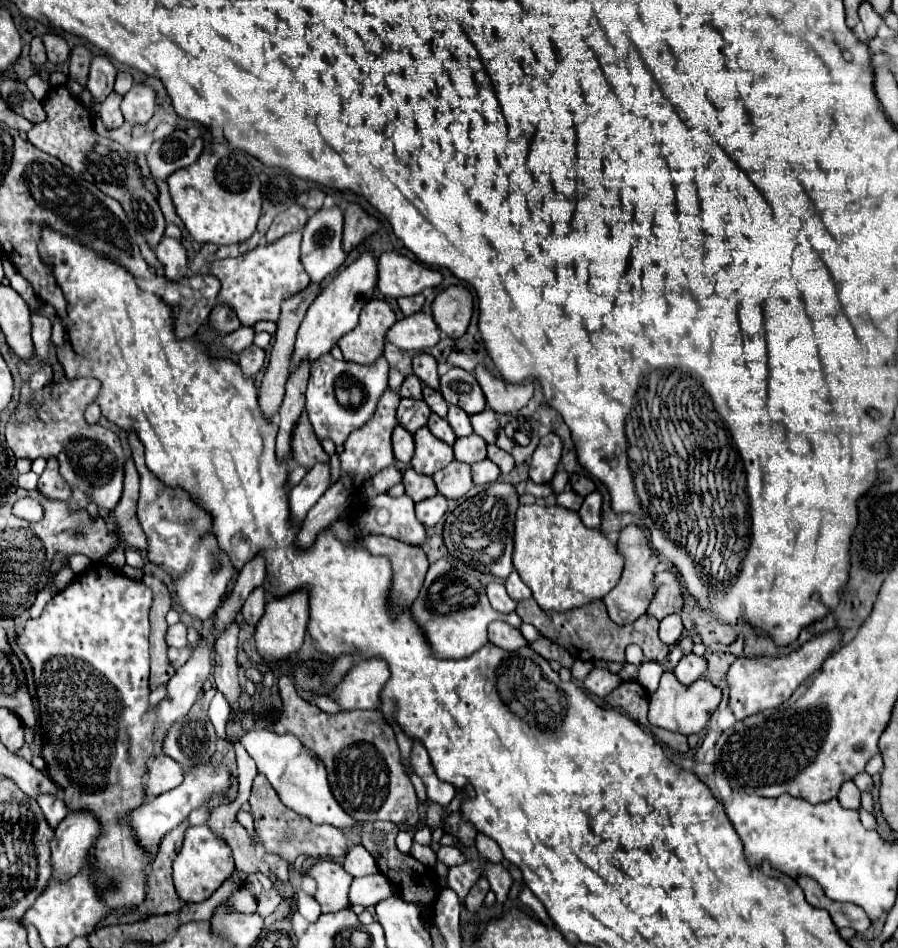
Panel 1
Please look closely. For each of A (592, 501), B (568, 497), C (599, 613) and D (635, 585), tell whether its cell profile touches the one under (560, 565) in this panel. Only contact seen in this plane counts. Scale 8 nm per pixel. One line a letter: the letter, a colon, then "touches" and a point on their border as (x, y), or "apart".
A: touches (584, 524)
B: touches (566, 508)
C: touches (563, 610)
D: touches (621, 571)

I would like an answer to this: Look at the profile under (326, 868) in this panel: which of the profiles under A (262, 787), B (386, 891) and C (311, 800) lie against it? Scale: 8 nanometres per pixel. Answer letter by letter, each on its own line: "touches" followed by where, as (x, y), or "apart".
A: touches (328, 859)
B: touches (349, 891)
C: apart

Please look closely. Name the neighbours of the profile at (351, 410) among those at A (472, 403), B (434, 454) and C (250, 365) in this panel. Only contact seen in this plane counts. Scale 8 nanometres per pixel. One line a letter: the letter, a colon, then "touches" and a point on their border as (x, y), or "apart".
A: apart
B: apart
C: apart

